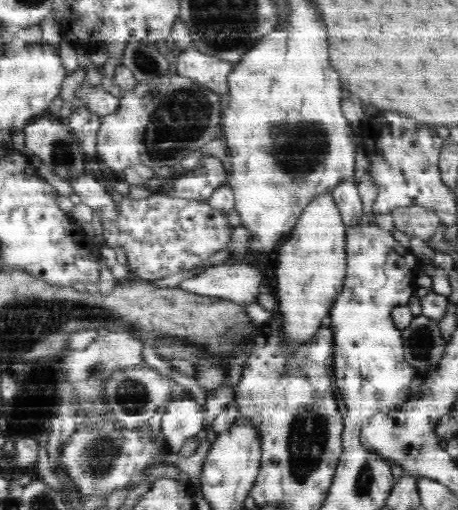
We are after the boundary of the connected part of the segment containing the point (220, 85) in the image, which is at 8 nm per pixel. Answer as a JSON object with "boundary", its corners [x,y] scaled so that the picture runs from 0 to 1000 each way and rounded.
{"boundary":[[[421,90],[397,98],[384,118],[384,143],[437,161],[476,186],[498,182],[496,151],[515,124],[452,110]]]}

